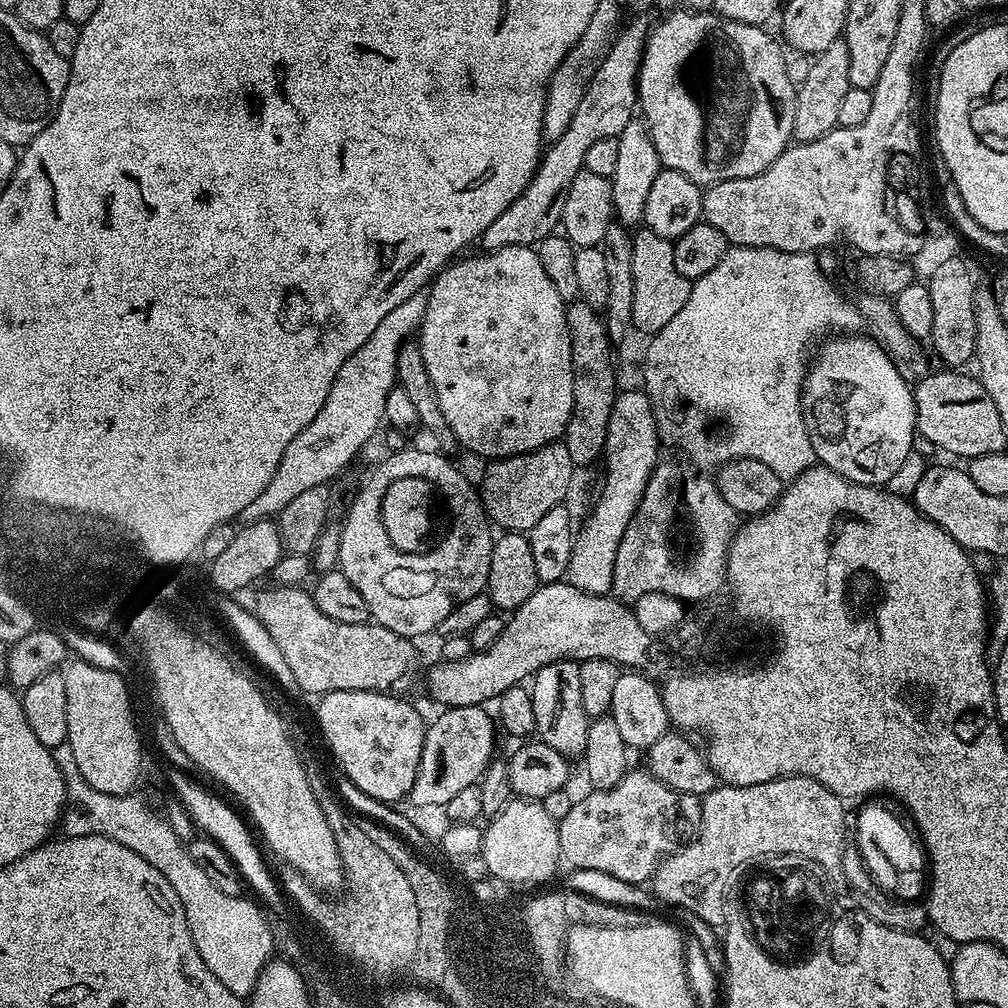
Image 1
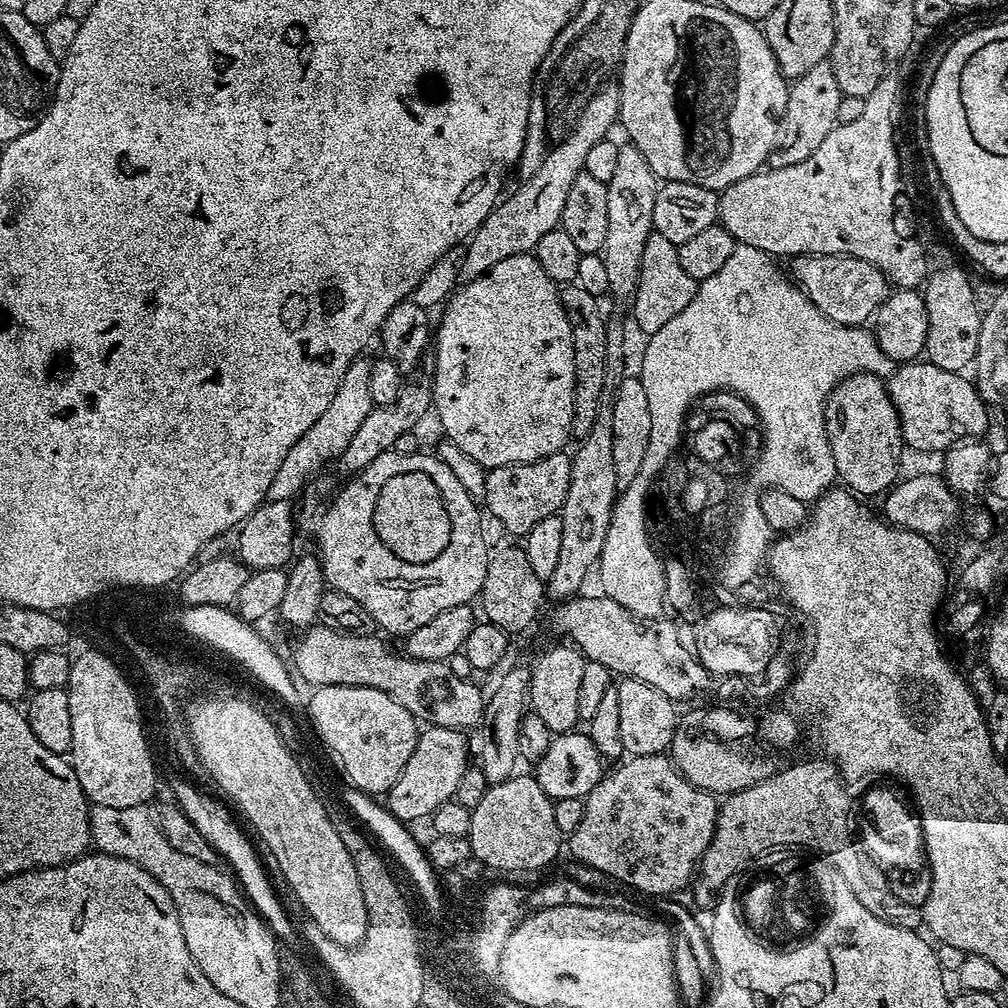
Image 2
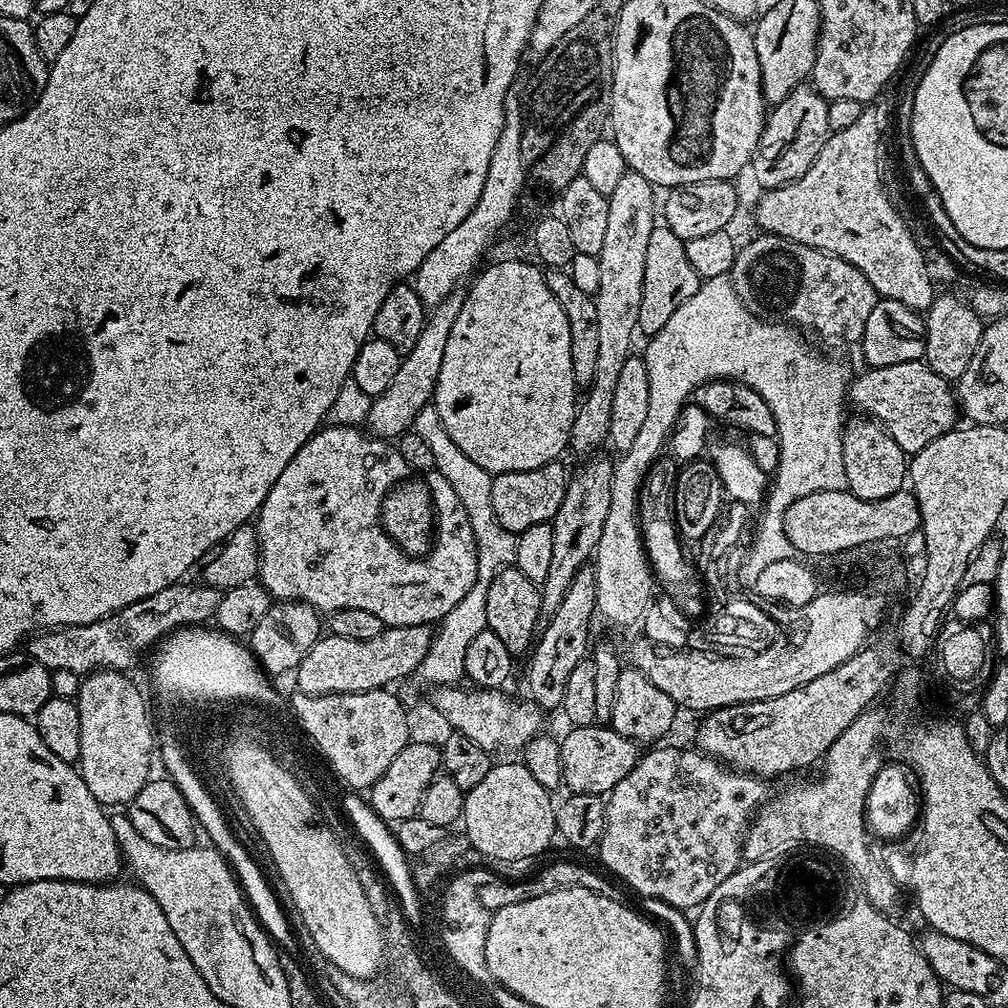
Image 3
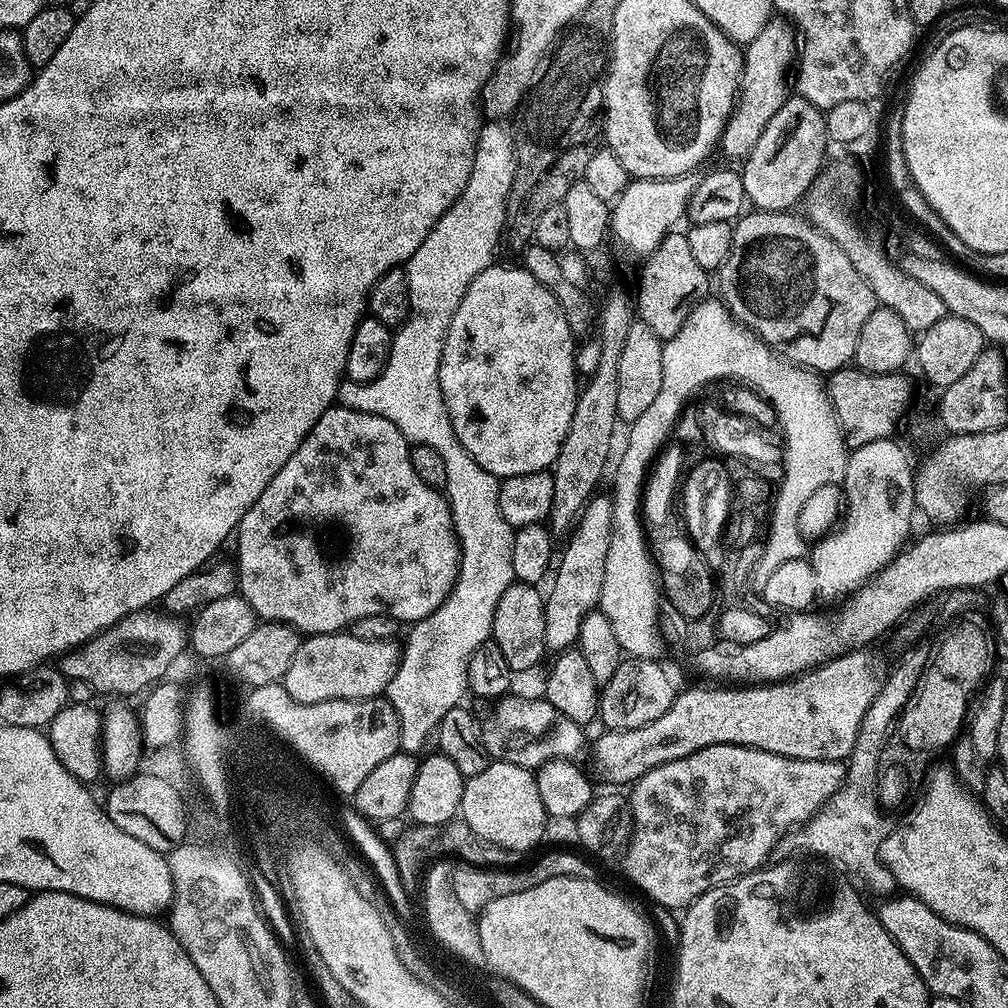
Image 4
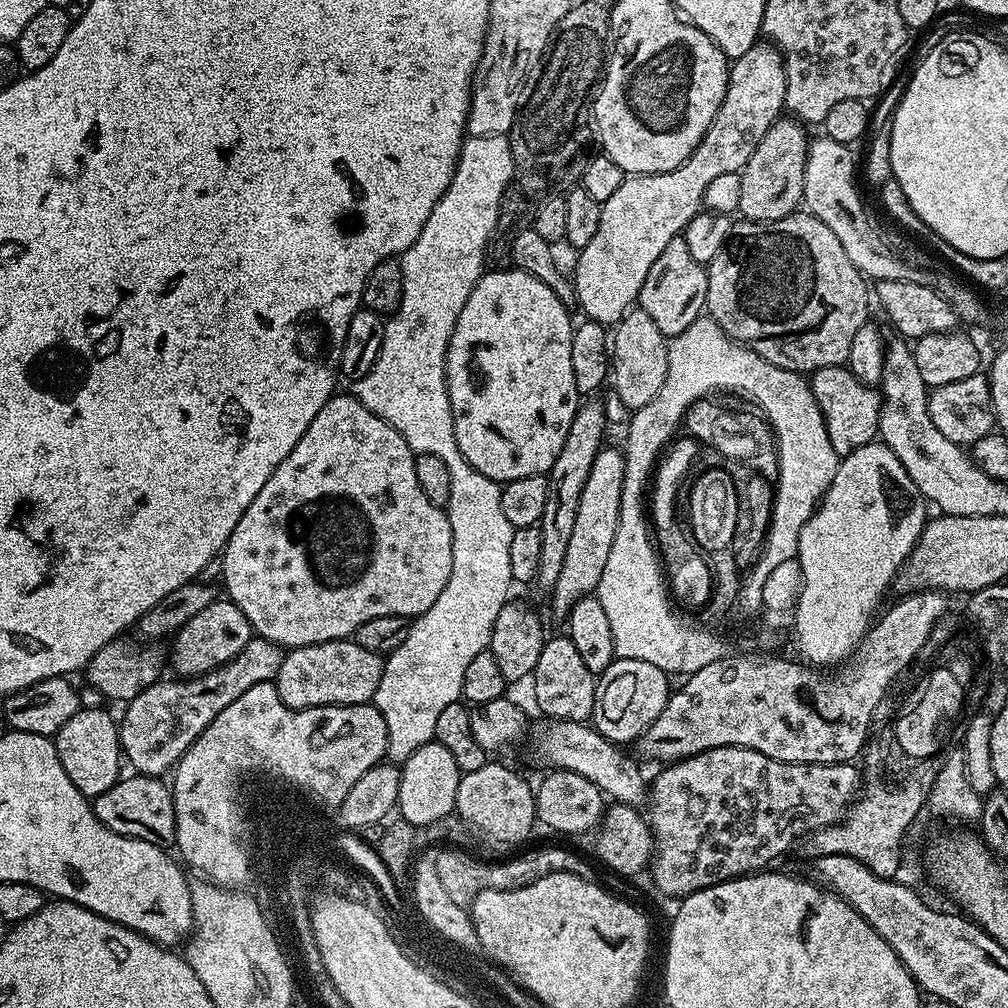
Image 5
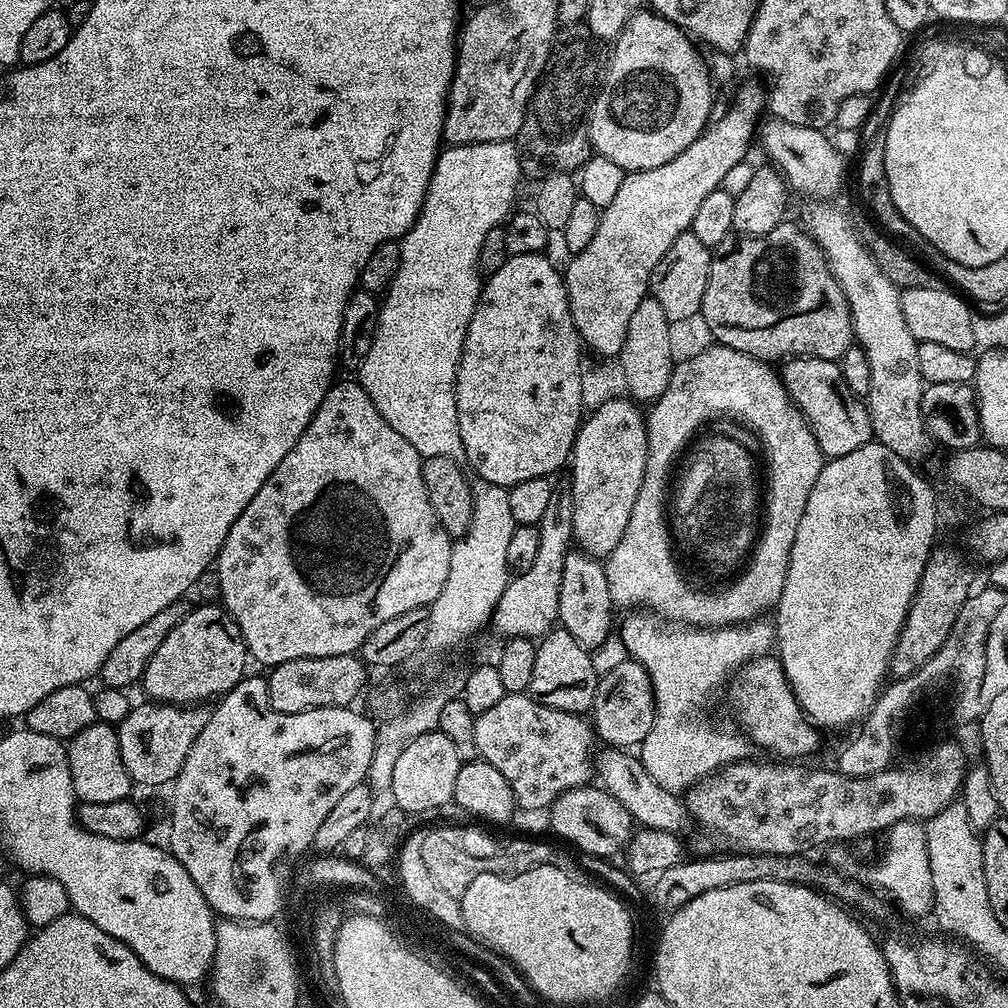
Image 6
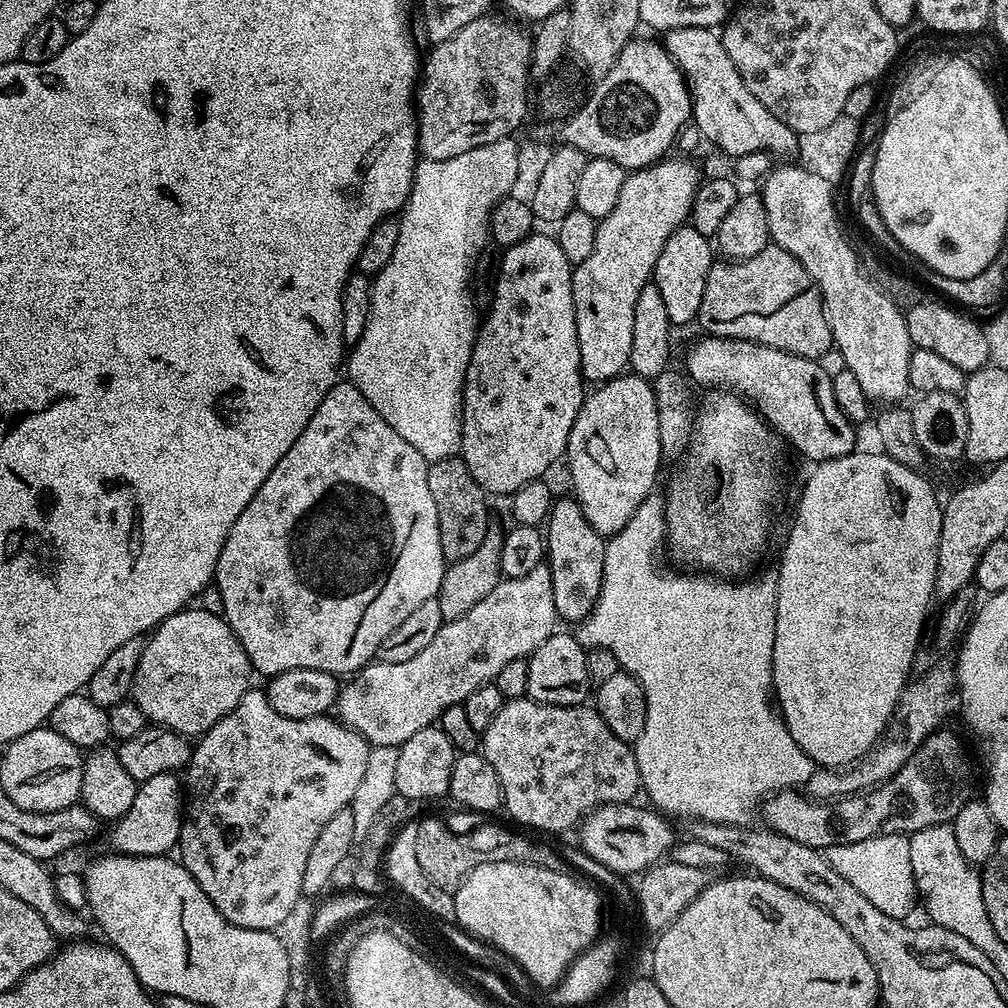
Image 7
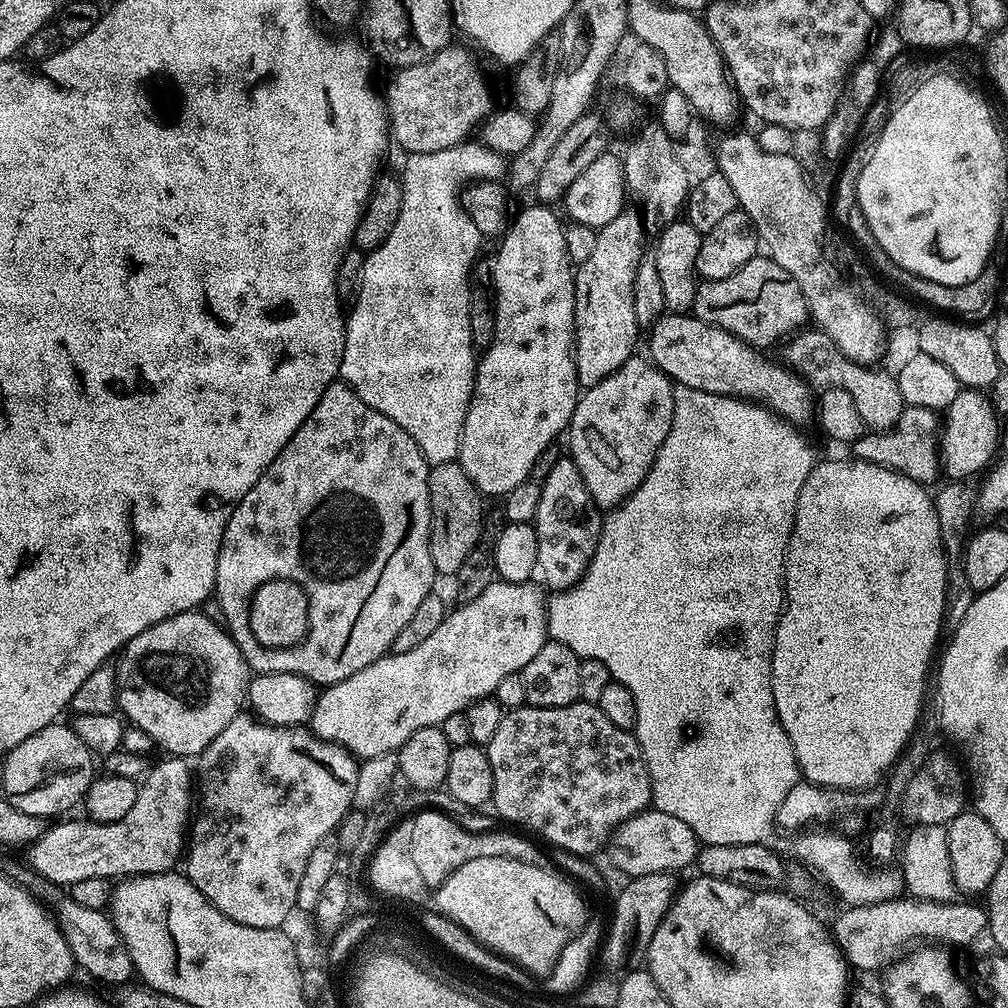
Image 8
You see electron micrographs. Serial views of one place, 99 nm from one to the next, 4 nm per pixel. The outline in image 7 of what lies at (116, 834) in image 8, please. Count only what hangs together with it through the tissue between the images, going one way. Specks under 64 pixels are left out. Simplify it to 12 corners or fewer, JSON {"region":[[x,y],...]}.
{"region":[[181,777],[137,787],[111,851],[168,856],[180,843]]}

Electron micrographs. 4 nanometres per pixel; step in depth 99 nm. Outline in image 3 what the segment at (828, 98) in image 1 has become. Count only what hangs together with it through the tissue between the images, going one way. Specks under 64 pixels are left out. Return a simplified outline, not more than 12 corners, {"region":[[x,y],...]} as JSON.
{"region":[[798,87],[767,113],[750,173],[761,189],[810,170],[828,101]]}

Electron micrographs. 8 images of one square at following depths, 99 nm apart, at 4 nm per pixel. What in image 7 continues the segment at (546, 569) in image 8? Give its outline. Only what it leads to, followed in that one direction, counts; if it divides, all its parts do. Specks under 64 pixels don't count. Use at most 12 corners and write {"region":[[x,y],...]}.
{"region":[[571,495],[546,521],[554,610],[579,622],[598,602],[606,540]]}

